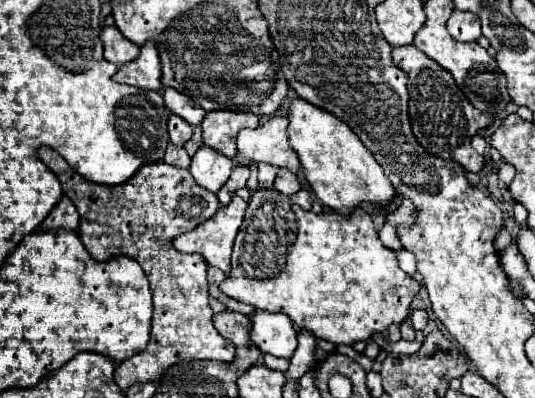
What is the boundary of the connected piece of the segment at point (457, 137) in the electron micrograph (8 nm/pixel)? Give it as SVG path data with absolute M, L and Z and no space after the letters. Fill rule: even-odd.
M412 44L410 46L400 46L400 48L394 48L392 50L392 60L398 68L402 68L408 78L410 78L410 84L408 84L408 90L410 90L410 122L412 122L412 130L414 130L414 136L418 138L418 142L434 156L438 158L444 158L444 160L456 160L460 162L466 170L470 172L480 172L484 168L484 156L478 154L472 146L470 146L470 140L472 136L480 130L480 128L486 128L494 122L494 114L488 114L488 112L480 112L476 110L470 100L464 96L464 92L456 86L452 74L448 70L444 70L440 64L436 64L434 60L430 60L426 54L422 54L418 48L414 48Z

